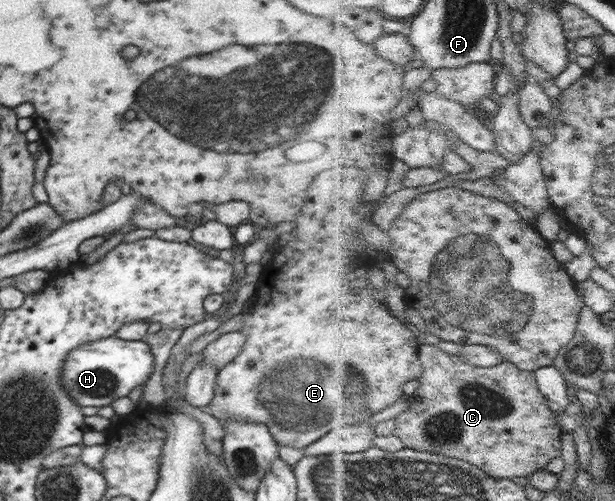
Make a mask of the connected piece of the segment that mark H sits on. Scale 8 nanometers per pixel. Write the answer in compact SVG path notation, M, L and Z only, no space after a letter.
M114 335L74 348L65 359L61 386L67 388L77 406L106 407L146 383L153 369L154 356L147 341L123 340Z

